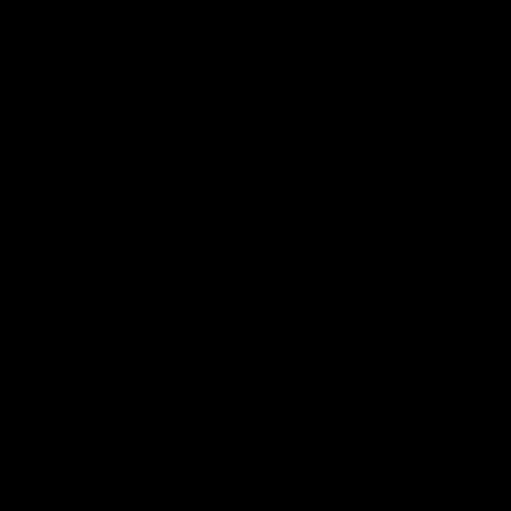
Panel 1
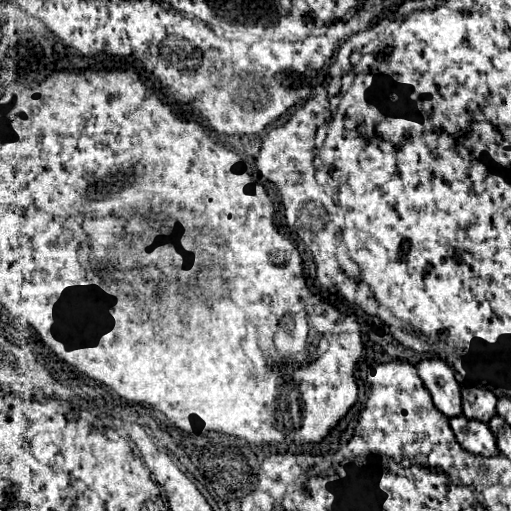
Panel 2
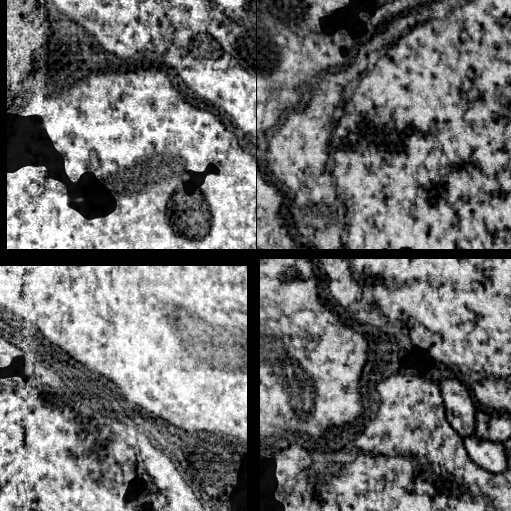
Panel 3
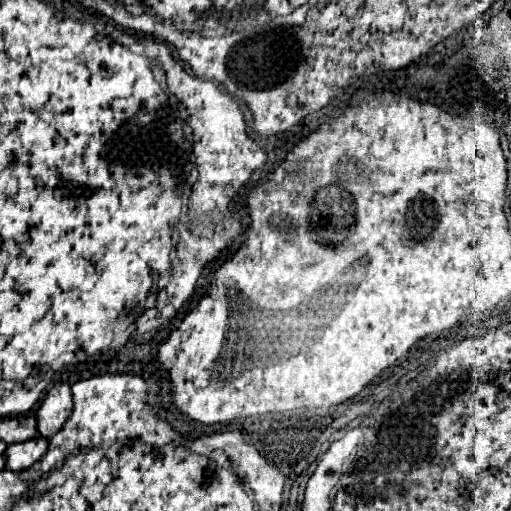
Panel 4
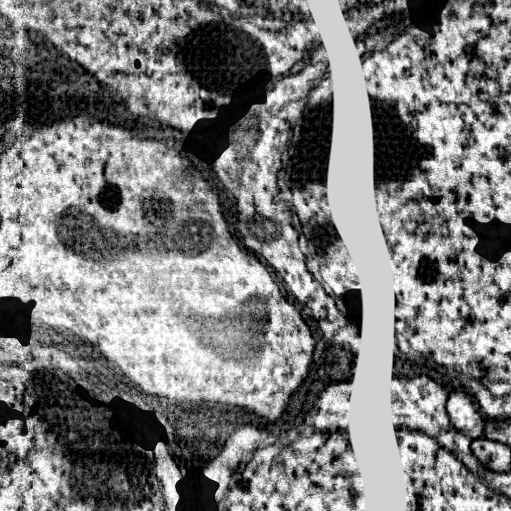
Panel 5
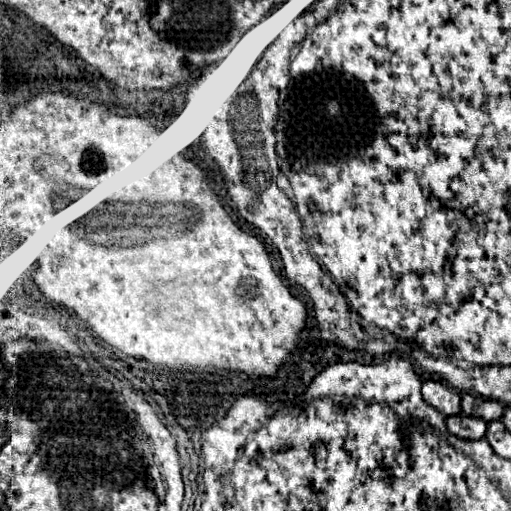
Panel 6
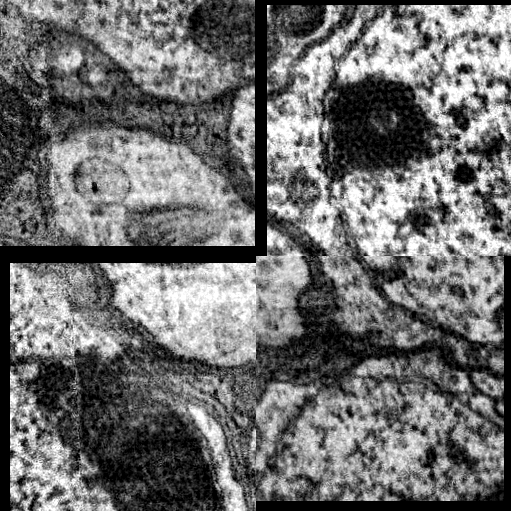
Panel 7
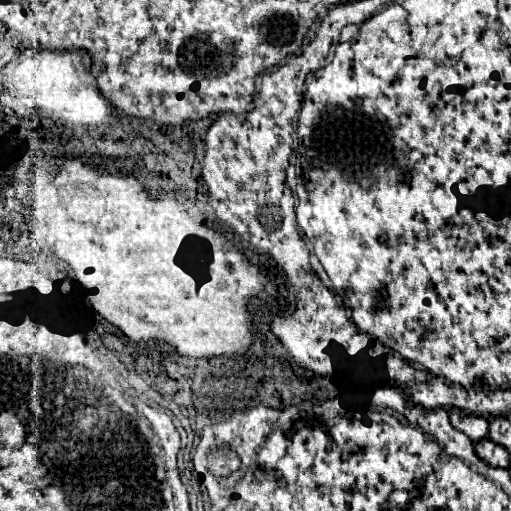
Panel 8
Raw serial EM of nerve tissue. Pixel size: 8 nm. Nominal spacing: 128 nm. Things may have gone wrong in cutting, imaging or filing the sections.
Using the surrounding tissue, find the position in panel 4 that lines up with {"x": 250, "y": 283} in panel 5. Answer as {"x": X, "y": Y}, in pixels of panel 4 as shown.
{"x": 245, "y": 282}

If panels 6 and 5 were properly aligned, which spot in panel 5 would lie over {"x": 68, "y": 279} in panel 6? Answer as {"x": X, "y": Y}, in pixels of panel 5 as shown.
{"x": 72, "y": 302}

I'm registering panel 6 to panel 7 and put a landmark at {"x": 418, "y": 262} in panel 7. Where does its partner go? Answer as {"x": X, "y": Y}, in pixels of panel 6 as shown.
{"x": 382, "y": 277}

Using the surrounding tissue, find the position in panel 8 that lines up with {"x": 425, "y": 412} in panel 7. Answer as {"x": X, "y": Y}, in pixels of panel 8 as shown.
{"x": 399, "y": 450}

